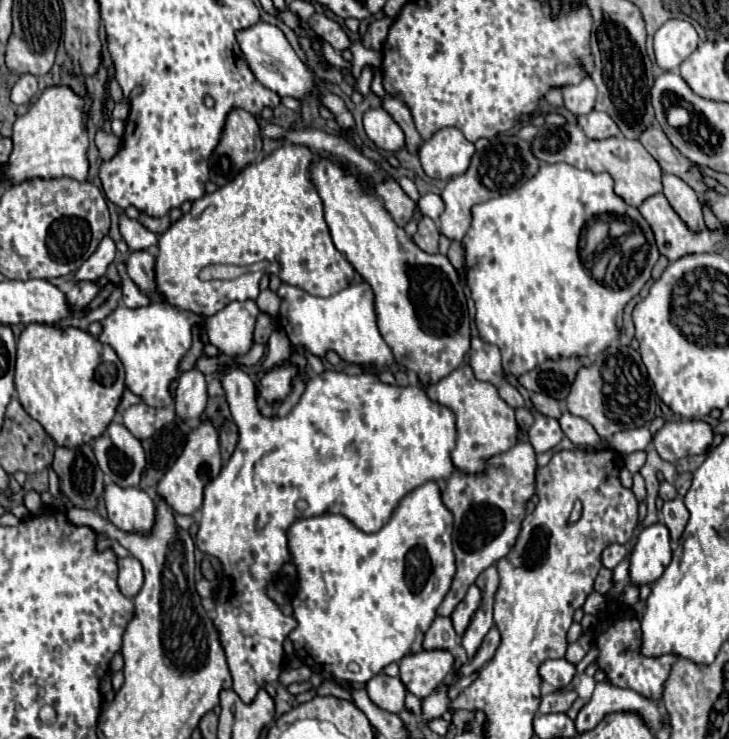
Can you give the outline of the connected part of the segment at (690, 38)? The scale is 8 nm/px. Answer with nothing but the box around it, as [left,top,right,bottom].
[655,19,699,71]

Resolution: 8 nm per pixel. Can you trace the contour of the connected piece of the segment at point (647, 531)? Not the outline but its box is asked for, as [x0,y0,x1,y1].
[631,523,671,585]

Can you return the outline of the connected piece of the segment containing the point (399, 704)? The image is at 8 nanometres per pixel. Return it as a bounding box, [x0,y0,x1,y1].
[365,673,405,713]

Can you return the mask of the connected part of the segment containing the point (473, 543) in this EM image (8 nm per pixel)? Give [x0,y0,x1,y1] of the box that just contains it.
[437,443,535,617]

